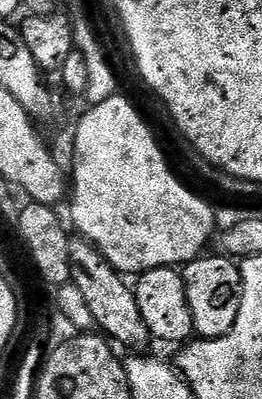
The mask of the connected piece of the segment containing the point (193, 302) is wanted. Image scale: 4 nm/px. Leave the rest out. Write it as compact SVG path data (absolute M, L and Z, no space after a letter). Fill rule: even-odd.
M205 254L183 265L186 298L190 302L192 331L201 340L222 338L234 326L242 298L242 274L235 259L223 254Z

